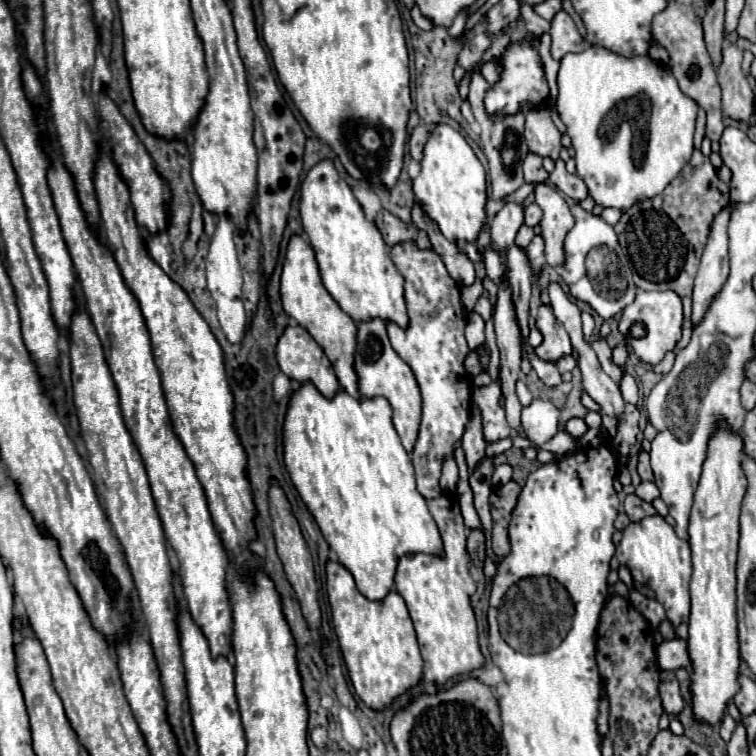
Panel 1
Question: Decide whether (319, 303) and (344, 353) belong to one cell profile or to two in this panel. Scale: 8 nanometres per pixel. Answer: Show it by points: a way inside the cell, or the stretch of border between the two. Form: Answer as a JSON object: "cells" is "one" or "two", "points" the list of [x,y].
{"cells":"one","points":[[334,328]]}

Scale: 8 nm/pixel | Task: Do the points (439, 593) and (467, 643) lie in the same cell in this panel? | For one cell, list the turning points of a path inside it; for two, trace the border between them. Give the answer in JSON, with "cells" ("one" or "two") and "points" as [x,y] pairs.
{"cells":"one","points":[[451,628]]}

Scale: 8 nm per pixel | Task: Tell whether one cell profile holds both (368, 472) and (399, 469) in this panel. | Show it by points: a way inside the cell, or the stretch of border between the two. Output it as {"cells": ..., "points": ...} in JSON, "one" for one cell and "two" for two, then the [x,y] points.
{"cells":"one","points":[[382,464]]}

